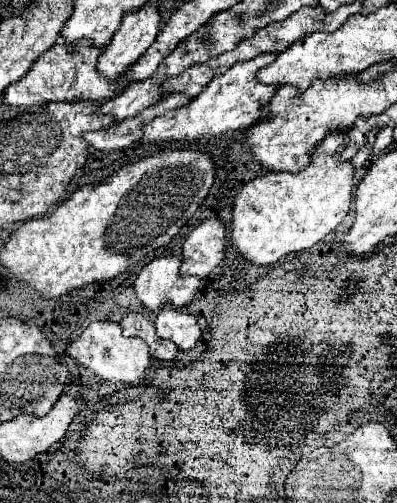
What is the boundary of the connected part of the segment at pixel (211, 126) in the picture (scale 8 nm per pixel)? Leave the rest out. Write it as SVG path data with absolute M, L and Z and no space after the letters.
M261 54L249 62L239 62L233 68L229 68L225 74L213 78L199 96L195 96L189 104L171 110L153 122L143 126L139 146L145 144L159 144L159 142L181 142L181 140L195 140L201 136L215 136L225 130L241 130L249 124L257 122L261 118L261 106L271 100L275 94L275 86L261 84L255 80L255 74L259 68L271 64L275 60L275 54Z

